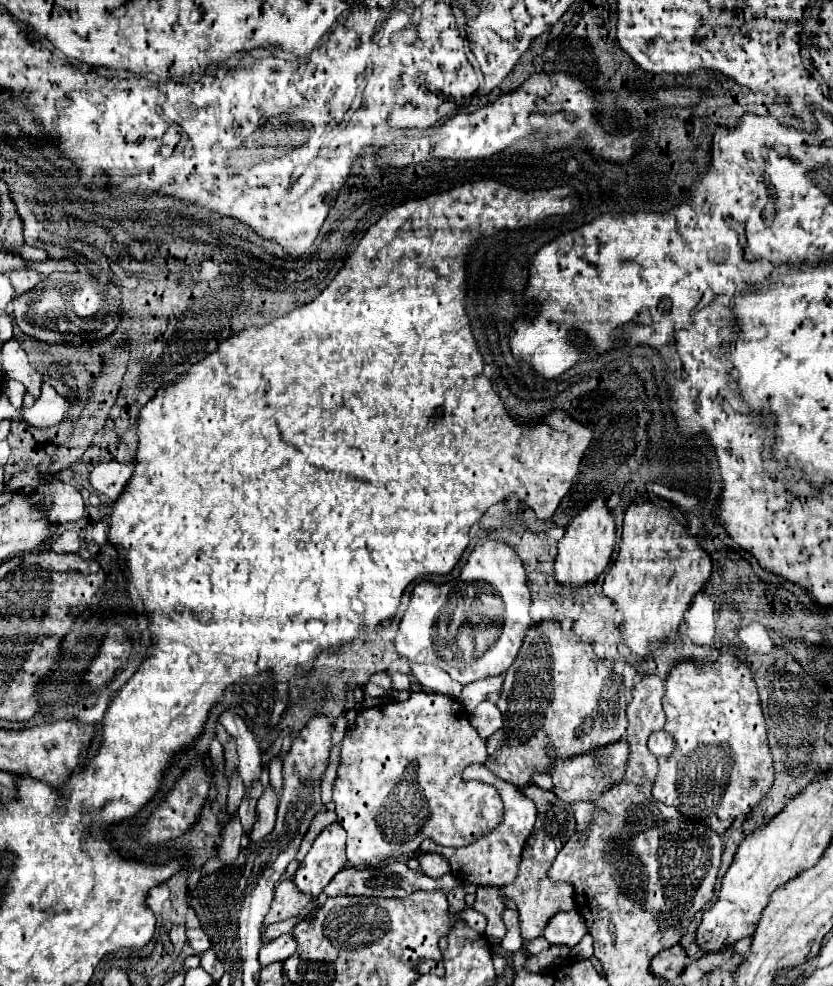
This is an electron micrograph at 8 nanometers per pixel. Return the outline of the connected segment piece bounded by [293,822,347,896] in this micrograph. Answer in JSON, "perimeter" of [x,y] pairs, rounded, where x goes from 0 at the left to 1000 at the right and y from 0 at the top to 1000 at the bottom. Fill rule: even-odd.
{"perimeter":[[[395,836],[378,850],[371,866],[354,884],[354,897],[361,905],[383,909],[395,892],[417,876],[414,844],[409,836]]]}

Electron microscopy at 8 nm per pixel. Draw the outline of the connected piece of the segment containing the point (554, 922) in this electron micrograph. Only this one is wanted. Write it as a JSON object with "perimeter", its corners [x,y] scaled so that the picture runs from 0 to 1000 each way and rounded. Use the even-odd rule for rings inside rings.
{"perimeter":[[[690,921],[681,925],[669,925],[652,943],[652,949],[661,957],[678,957],[678,959],[690,959],[702,947],[705,947],[702,933]]]}

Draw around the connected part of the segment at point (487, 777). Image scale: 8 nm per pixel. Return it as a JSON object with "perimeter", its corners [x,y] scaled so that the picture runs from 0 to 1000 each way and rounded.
{"perimeter":[[[573,775],[570,777],[563,777],[558,781],[558,789],[561,791],[577,791],[577,793],[585,793],[585,795],[589,795],[589,797],[597,799],[597,803],[599,803],[599,807],[601,807],[601,811],[606,815],[606,832],[589,846],[570,852],[568,856],[563,856],[558,860],[534,860],[529,856],[522,856],[520,852],[508,852],[505,860],[510,864],[532,866],[539,872],[539,876],[541,876],[541,886],[549,892],[558,895],[558,897],[589,897],[589,899],[609,899],[609,897],[616,897],[618,895],[618,888],[623,884],[623,872],[625,872],[628,856],[630,856],[630,852],[637,846],[637,840],[642,836],[645,819],[616,795],[599,791],[585,779],[575,779]]]}

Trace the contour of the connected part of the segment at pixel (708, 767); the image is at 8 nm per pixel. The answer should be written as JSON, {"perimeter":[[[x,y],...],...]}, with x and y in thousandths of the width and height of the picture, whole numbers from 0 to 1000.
{"perimeter":[[[863,659],[863,665],[856,671],[815,667],[798,690],[796,720],[801,726],[798,740],[810,748],[813,759],[803,769],[791,767],[791,785],[784,797],[784,807],[803,817],[813,817],[822,828],[854,838],[861,846],[868,846],[885,828],[902,824],[930,791],[928,765],[921,755],[921,738],[914,722],[906,682],[875,659]]]}

